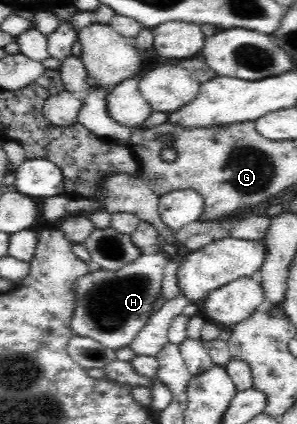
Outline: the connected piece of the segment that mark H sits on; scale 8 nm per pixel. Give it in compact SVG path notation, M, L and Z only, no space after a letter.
M142 252L137 259L117 269L89 270L73 281L73 315L70 328L75 335L85 335L97 340L101 345L113 349L129 345L139 330L149 321L155 313L154 303L162 295L164 282L164 269L169 261L165 253Z

